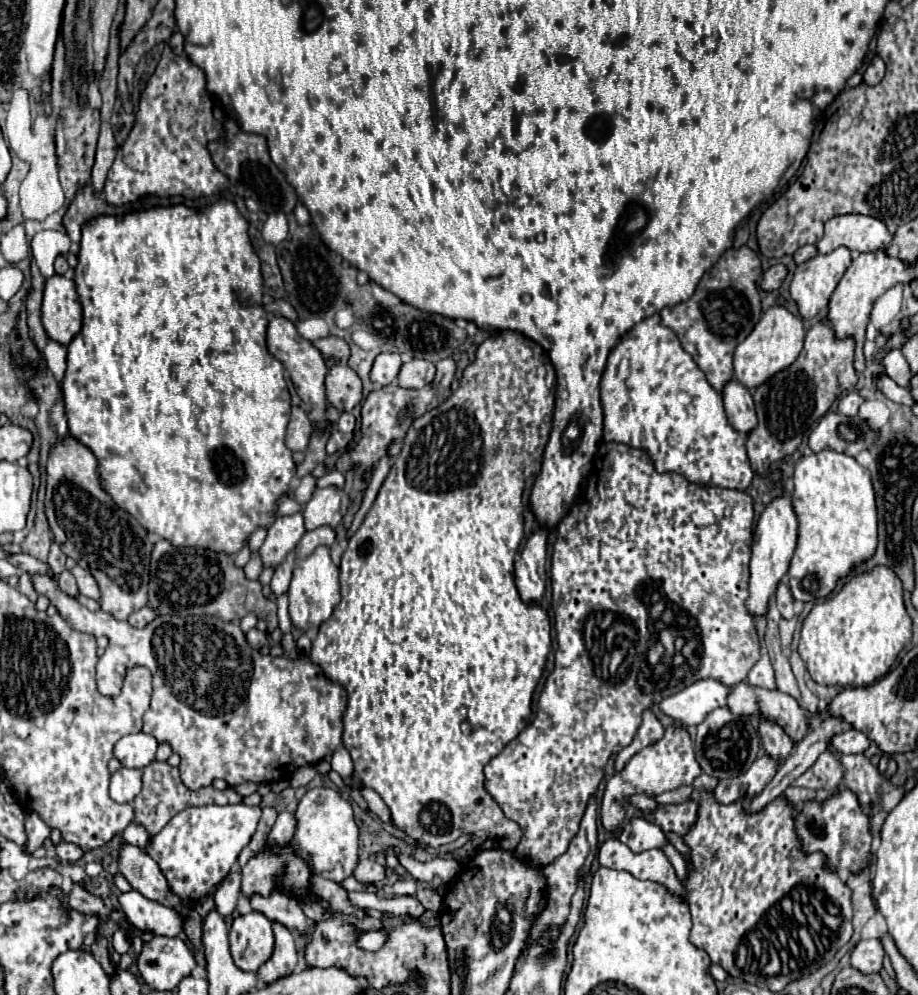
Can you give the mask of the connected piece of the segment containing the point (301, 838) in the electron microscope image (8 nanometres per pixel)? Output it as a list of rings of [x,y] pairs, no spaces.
[[[316,787],[308,789],[302,801],[298,801],[294,817],[296,831],[290,843],[294,843],[294,851],[298,851],[302,859],[304,855],[308,857],[308,865],[312,861],[312,873],[336,883],[350,877],[358,865],[358,827],[352,819],[350,803],[334,789]]]

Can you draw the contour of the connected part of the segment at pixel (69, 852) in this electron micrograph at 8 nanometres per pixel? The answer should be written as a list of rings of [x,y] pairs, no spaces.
[[[62,841],[60,845],[56,845],[56,855],[58,855],[58,859],[64,861],[64,863],[76,863],[76,861],[82,859],[84,851],[82,851],[78,845],[74,845],[74,843]]]

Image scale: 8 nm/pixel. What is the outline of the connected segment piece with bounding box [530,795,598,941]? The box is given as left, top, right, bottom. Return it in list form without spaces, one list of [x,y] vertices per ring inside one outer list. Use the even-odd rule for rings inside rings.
[[[592,795],[590,801],[588,801],[588,807],[584,811],[584,817],[580,821],[580,829],[578,833],[574,835],[574,839],[570,841],[570,847],[564,855],[560,855],[558,859],[554,859],[550,865],[544,867],[544,877],[546,877],[546,883],[548,883],[548,889],[546,889],[546,907],[544,911],[540,913],[540,917],[536,919],[532,931],[530,931],[530,941],[536,941],[538,937],[544,935],[542,929],[548,929],[552,927],[550,931],[550,937],[556,937],[558,935],[558,927],[566,921],[566,915],[568,915],[568,909],[570,909],[570,899],[576,891],[576,879],[578,877],[584,877],[594,861],[594,855],[598,851],[598,839],[596,839],[596,797]]]

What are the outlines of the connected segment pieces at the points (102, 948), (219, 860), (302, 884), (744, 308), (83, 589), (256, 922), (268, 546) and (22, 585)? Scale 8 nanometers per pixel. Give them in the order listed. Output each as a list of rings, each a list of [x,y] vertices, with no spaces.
[[[96,935],[96,941],[90,947],[90,953],[96,957],[96,961],[102,965],[102,969],[112,977],[116,973],[114,963],[110,961],[110,953],[108,953],[108,939],[102,935]]]
[[[206,805],[206,807],[186,807],[170,819],[158,835],[148,839],[148,855],[160,865],[168,887],[182,903],[190,903],[208,895],[216,883],[220,883],[230,867],[236,863],[240,851],[250,843],[260,819],[260,807],[238,805]]]
[[[290,845],[278,855],[264,849],[242,867],[242,893],[246,897],[254,893],[268,895],[276,881],[278,885],[286,885],[296,897],[304,895],[310,887],[310,867],[294,855]]]
[[[750,247],[728,249],[720,261],[702,275],[694,295],[674,307],[664,307],[660,311],[662,325],[670,327],[682,347],[694,357],[694,363],[704,371],[708,383],[722,393],[722,383],[734,377],[732,355],[734,347],[746,339],[762,315],[760,287],[756,285],[762,275],[760,259]]]
[[[74,565],[74,567],[70,569],[70,573],[72,573],[72,575],[76,577],[76,581],[78,581],[80,595],[86,595],[86,597],[90,597],[90,599],[100,599],[100,589],[98,589],[98,585],[96,585],[96,579],[90,575],[90,571]]]
[[[252,911],[234,919],[230,927],[230,953],[242,971],[258,971],[274,951],[272,923],[262,913]]]
[[[302,513],[278,517],[270,525],[266,541],[258,551],[262,555],[262,565],[276,569],[284,561],[284,557],[296,547],[296,543],[302,539],[304,533],[306,529],[304,529]]]
[[[22,573],[19,576],[18,590],[26,595],[33,603],[35,603],[39,597],[33,588],[30,581],[30,575],[28,573]]]

